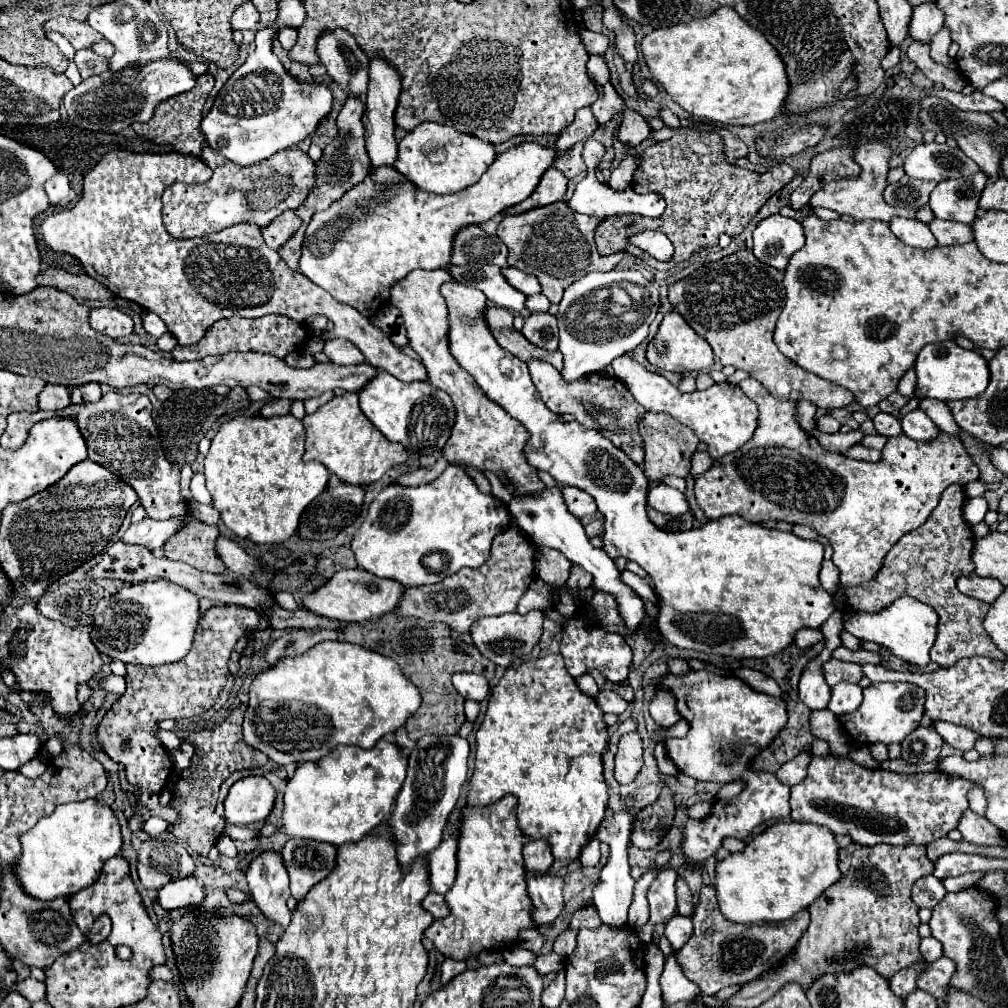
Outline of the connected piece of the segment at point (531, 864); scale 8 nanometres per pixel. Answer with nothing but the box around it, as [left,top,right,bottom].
[523,840,555,874]

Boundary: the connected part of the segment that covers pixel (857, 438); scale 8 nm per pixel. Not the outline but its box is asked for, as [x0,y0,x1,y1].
[813,428,863,454]

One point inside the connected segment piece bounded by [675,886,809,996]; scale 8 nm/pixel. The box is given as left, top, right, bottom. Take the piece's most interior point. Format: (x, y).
(718, 954)

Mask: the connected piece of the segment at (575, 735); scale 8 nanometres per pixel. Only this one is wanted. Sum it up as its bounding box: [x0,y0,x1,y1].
[465,654,609,860]

